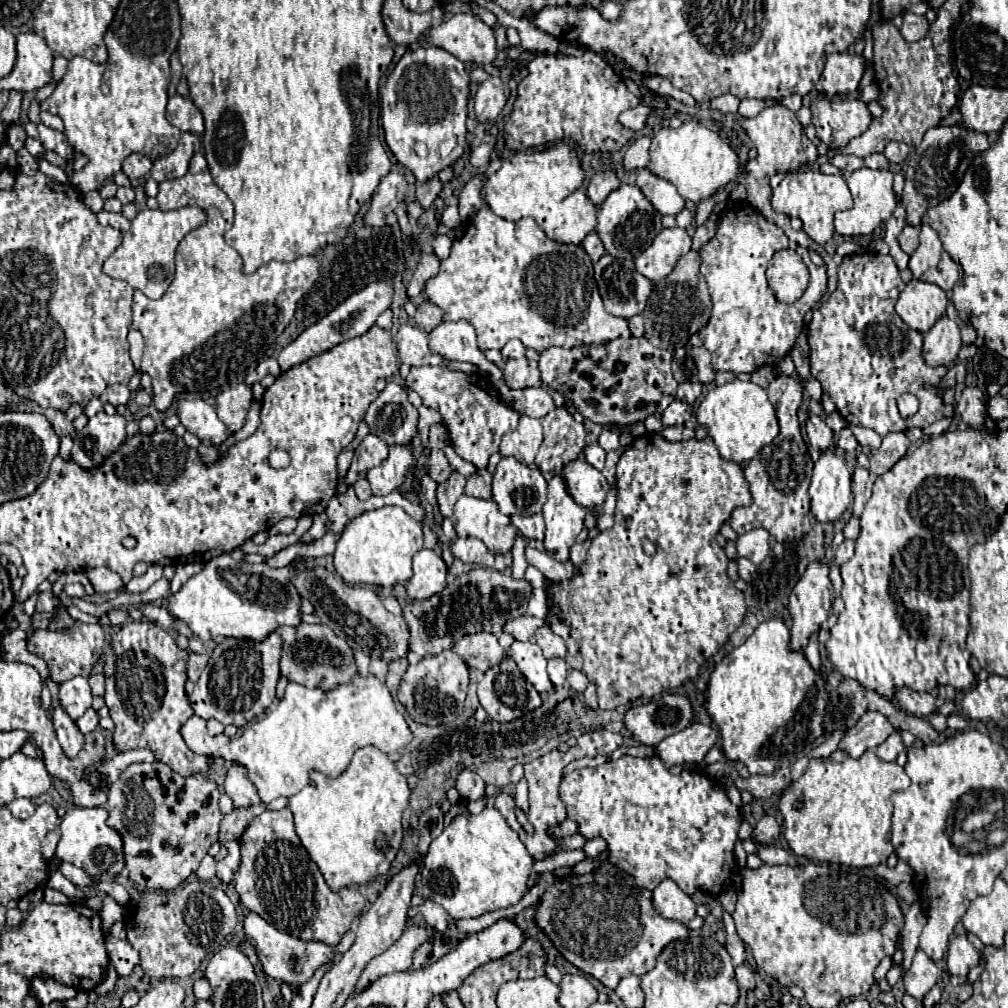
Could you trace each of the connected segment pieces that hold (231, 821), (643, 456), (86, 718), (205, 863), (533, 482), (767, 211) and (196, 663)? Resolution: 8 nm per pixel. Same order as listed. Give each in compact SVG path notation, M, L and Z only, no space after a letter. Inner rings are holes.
M258 803L252 807L240 807L240 809L234 809L232 813L224 815L224 819L220 823L220 841L238 839L242 835L242 831L246 829L246 825L262 811L266 811L266 803Z
M646 433L642 437L636 437L634 443L622 453L618 467L616 467L616 489L618 489L618 503L616 503L616 523L612 529L600 531L598 537L592 541L586 561L582 565L582 571L578 575L574 575L570 581L566 583L556 583L552 587L552 599L558 607L558 617L570 627L570 637L576 639L580 655L584 659L584 667L582 671L586 673L588 679L592 679L596 683L598 689L598 705L600 709L616 709L618 705L628 705L630 701L636 701L638 697L652 697L658 695L664 689L674 689L680 687L684 681L692 679L698 675L702 663L706 663L708 657L712 657L730 637L730 633L734 629L738 629L738 625L744 619L746 613L746 603L742 597L742 591L734 589L732 581L726 575L726 567L728 567L728 557L724 555L724 549L716 543L716 535L720 533L720 527L730 519L730 513L736 507L748 507L752 503L752 495L750 495L750 487L748 481L744 479L744 469L740 463L732 461L732 459L724 459L712 437L704 437L704 439L688 439L688 441L678 441L672 443L668 439L664 439L658 433ZM650 539L656 545L656 553L654 555L646 555L642 541Z
M90 707L90 709L76 721L76 725L78 725L78 729L80 729L82 733L96 731L96 729L98 729L98 713Z
M206 855L206 857L202 859L198 871L196 871L196 877L198 877L198 879L210 879L210 877L214 877L214 875L216 875L216 861L214 861L214 857Z
M502 457L492 479L494 501L504 515L534 515L546 499L546 479L536 465Z
M772 105L772 107L766 107L766 109L762 109L762 111L760 111L756 117L752 117L752 119L748 119L748 117L740 117L740 125L746 129L750 141L752 141L754 147L758 149L758 157L746 165L746 171L748 171L748 177L746 177L746 183L744 183L744 185L746 185L746 201L748 201L756 211L760 211L768 221L772 221L772 223L776 223L778 227L782 227L784 233L786 233L786 236L790 240L795 241L803 248L816 250L822 256L827 267L827 292L804 316L803 328L808 330L813 311L821 307L830 298L837 287L838 266L833 261L833 258L824 250L823 246L816 244L809 237L807 238L807 234L803 230L795 231L792 229L790 225L790 217L788 217L788 215L784 215L784 213L776 213L776 211L772 209L772 205L770 205L770 197L772 197L770 177L772 177L774 173L778 173L778 171L796 171L800 165L816 161L818 151L816 151L816 147L812 145L812 141L804 135L804 129L802 129L800 121L796 119L796 115L794 115L788 107L784 107L784 105Z
M188 651L186 671L188 671L188 679L190 679L192 683L196 683L196 681L198 681L198 677L200 677L200 673L204 671L204 667L206 667L208 659L210 659L210 655L208 655L208 653L206 653L206 655L198 655L198 653Z

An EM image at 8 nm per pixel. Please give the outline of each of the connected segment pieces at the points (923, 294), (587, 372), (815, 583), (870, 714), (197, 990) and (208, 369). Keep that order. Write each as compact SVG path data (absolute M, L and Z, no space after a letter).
M912 279L896 301L896 313L908 327L926 333L946 313L946 303L944 289L934 283Z
M620 337L606 345L580 345L572 349L550 347L540 355L542 383L566 395L584 419L598 425L632 425L646 415L664 413L676 397L676 379L670 369L672 353L654 347L644 337Z
M812 561L804 575L798 579L796 587L790 593L790 615L792 615L792 629L790 629L790 649L794 651L802 651L802 647L806 647L808 637L818 631L818 627L828 619L830 611L828 609L832 605L832 601L836 599L834 595L834 587L830 581L830 565L826 561Z
M866 711L856 723L856 727L852 727L844 735L838 747L846 749L850 757L860 757L866 749L874 749L884 743L894 731L894 725L884 719L884 715L880 715L878 711Z
M204 977L194 981L194 995L196 995L196 999L210 999L212 989L210 989L210 985L208 985L208 981Z
M196 153L192 157L188 173L184 177L160 183L156 199L162 211L196 205L204 209L204 213L208 215L206 225L188 233L178 245L176 275L168 291L156 301L148 299L142 291L134 293L132 329L138 329L146 343L140 369L152 377L156 409L166 411L178 393L206 393L222 389L236 381L236 377L242 375L250 365L262 359L264 353L274 345L276 337L286 329L286 325L294 317L298 299L302 299L316 283L320 275L320 259L318 255L306 255L288 263L270 261L270 265L262 265L256 273L246 275L242 271L242 257L224 241L224 233L234 223L234 205L228 199L228 195L216 187L202 153Z

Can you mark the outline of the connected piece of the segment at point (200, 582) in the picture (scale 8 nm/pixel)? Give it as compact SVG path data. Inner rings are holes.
M230 553L210 559L198 575L190 577L180 587L180 591L164 599L164 607L174 619L184 621L202 641L218 637L262 641L280 625L300 623L300 595L290 583L290 569L234 561Z

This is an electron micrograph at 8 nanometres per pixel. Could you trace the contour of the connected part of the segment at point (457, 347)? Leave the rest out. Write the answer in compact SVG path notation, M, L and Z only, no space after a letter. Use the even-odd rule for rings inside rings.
M468 321L440 323L436 329L430 331L430 349L446 359L468 361L476 365L478 373L492 383L498 383L502 379L502 371L494 363L490 363L478 349L476 331Z

